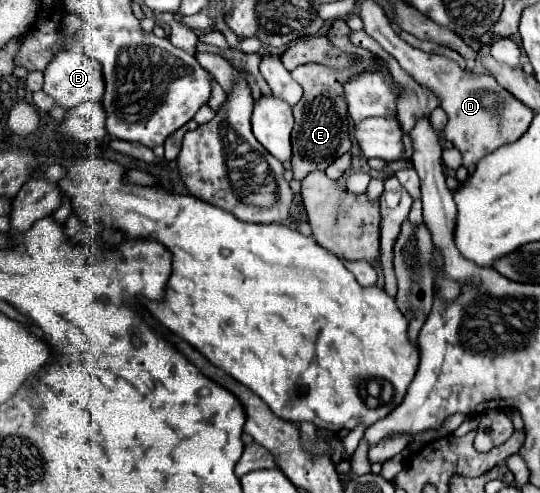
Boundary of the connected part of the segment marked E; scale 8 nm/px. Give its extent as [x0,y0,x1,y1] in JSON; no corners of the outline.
[292,20,390,180]

